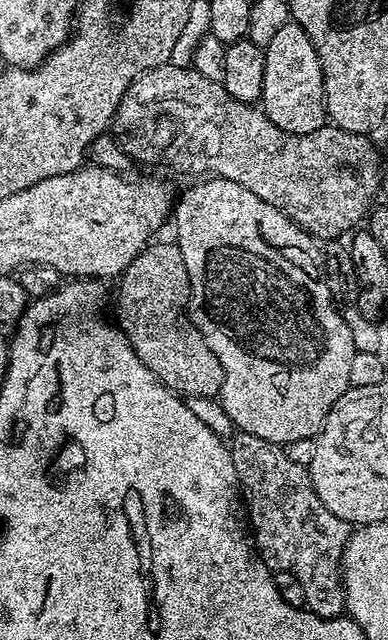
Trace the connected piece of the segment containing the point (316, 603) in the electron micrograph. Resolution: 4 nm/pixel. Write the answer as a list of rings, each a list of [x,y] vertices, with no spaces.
[[[238,432],[232,438],[229,454],[235,463],[235,475],[239,475],[251,536],[261,562],[274,573],[290,573],[299,579],[299,583],[303,583],[303,591],[307,591],[305,608],[310,613],[320,617],[342,616],[345,613],[345,585],[341,582],[341,560],[349,542],[351,526],[323,507],[323,499],[315,495],[308,468],[287,459],[280,444]]]

